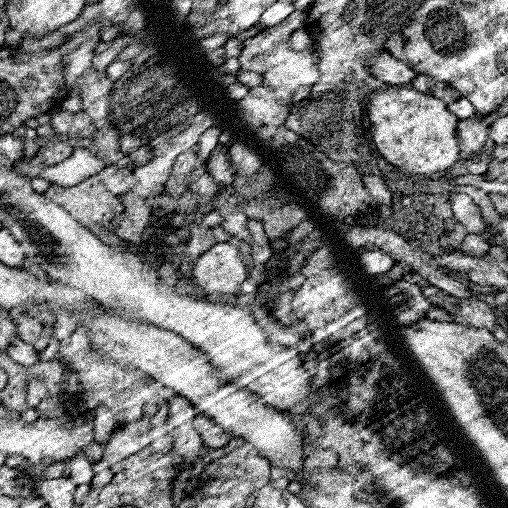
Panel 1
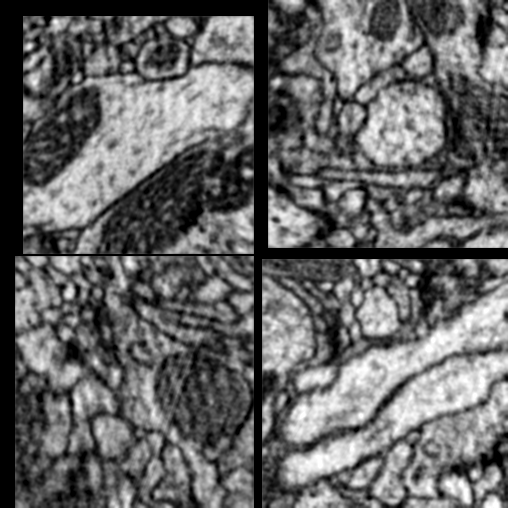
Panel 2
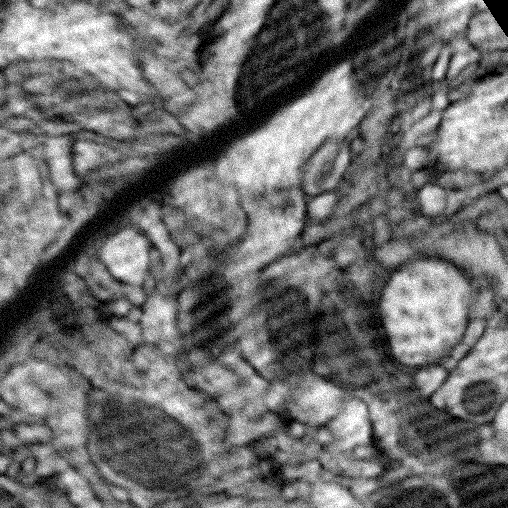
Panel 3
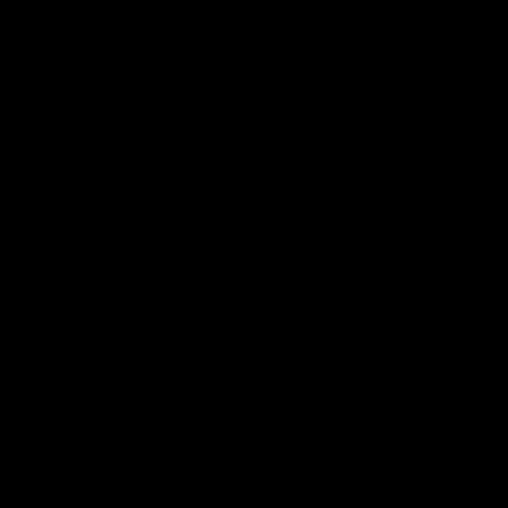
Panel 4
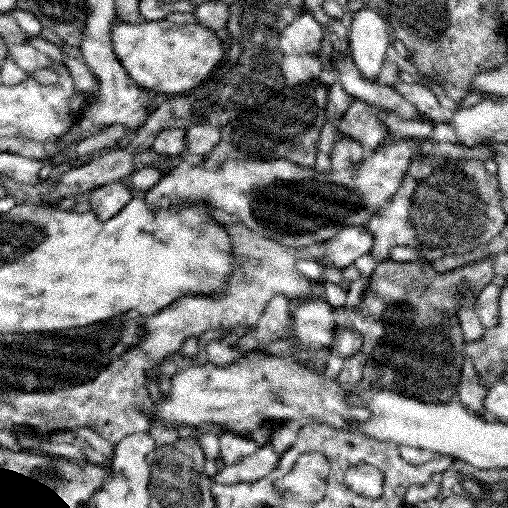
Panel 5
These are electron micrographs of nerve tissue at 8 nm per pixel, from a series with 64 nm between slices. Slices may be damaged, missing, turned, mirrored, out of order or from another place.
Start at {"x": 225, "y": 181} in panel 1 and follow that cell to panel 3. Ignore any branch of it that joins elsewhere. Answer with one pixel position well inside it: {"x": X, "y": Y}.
{"x": 162, "y": 439}

